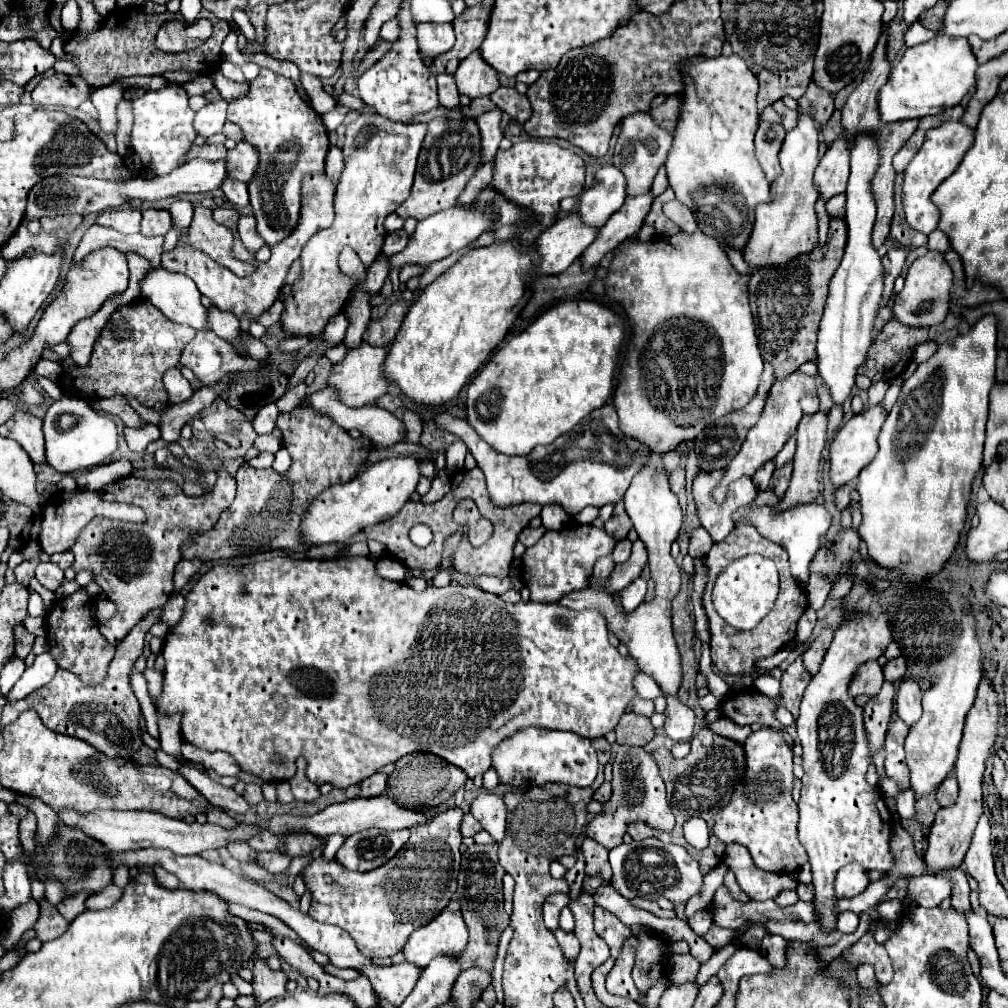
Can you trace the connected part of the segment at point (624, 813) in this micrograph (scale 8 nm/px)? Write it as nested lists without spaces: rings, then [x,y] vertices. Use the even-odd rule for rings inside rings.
[[[621,746],[615,760],[613,760],[613,796],[609,802],[605,802],[603,812],[587,824],[587,836],[603,844],[605,848],[615,848],[623,842],[623,836],[627,832],[627,824],[635,820],[643,820],[653,828],[671,832],[675,826],[675,816],[671,812],[671,806],[665,798],[665,784],[657,772],[657,764],[653,762],[651,754],[643,748],[631,748]]]

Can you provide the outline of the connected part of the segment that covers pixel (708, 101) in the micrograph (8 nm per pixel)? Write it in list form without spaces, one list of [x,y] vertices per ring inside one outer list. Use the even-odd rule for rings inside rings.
[[[737,54],[717,58],[695,56],[687,60],[681,70],[687,84],[683,92],[681,116],[673,134],[673,146],[665,162],[669,186],[675,190],[677,200],[693,210],[695,222],[703,234],[719,240],[723,248],[743,250],[751,236],[751,226],[755,224],[755,206],[771,202],[771,184],[755,158],[753,146],[753,136],[757,130],[757,76]]]

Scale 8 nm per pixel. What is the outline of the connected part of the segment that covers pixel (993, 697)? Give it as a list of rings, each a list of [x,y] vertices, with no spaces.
[[[983,678],[979,684],[977,700],[967,714],[965,732],[963,732],[963,740],[961,740],[961,748],[959,748],[959,760],[955,766],[955,776],[959,782],[959,796],[957,796],[955,804],[941,808],[937,812],[937,818],[935,818],[931,832],[929,832],[929,838],[927,838],[929,846],[925,852],[925,862],[933,870],[961,866],[961,862],[963,862],[963,856],[967,852],[967,844],[969,844],[973,830],[975,830],[975,824],[983,812],[983,788],[981,788],[981,784],[983,784],[985,762],[987,762],[987,758],[991,758],[993,746],[997,744],[997,738],[999,738],[999,734],[997,734],[999,714],[1001,714],[1001,706],[997,700],[997,692],[995,692],[991,680]]]

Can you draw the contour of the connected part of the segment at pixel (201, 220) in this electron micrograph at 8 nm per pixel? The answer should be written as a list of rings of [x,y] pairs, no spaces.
[[[203,206],[195,208],[189,242],[195,248],[201,248],[205,254],[209,254],[221,266],[229,268],[235,276],[243,278],[255,270],[255,264],[241,262],[241,260],[235,260],[235,256],[231,256],[233,232],[229,228],[223,228],[217,222],[213,222],[209,208],[203,208]]]

